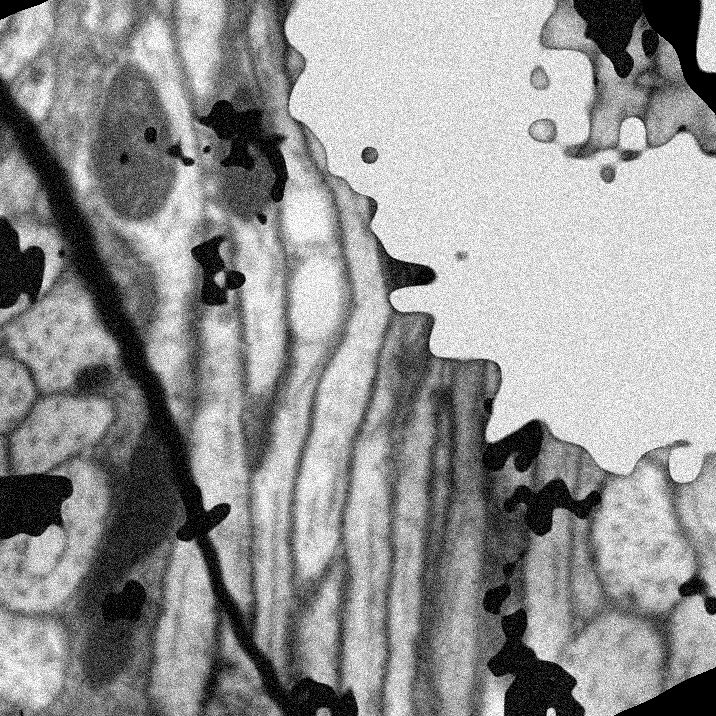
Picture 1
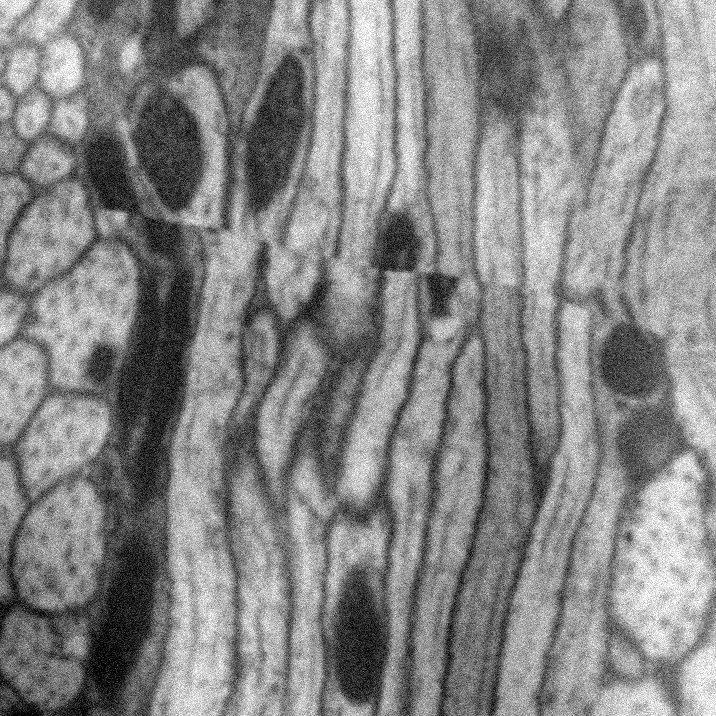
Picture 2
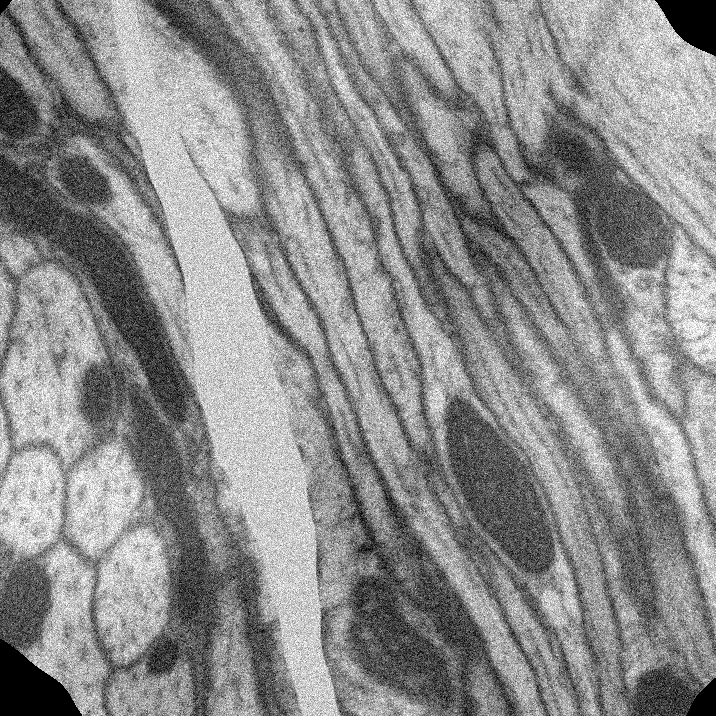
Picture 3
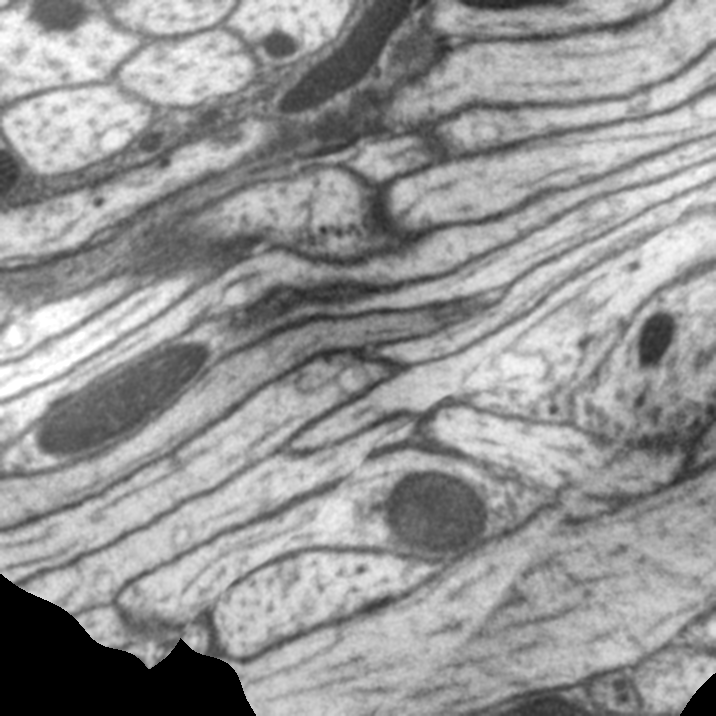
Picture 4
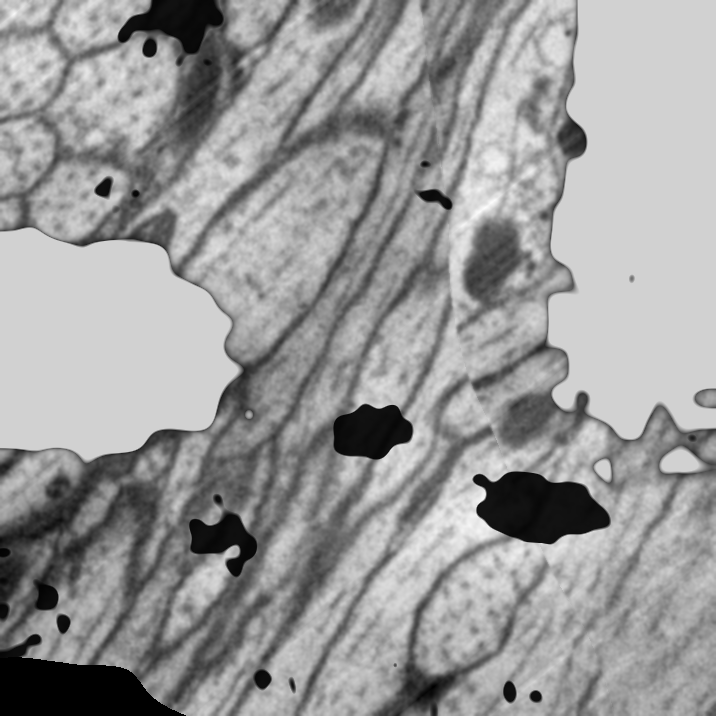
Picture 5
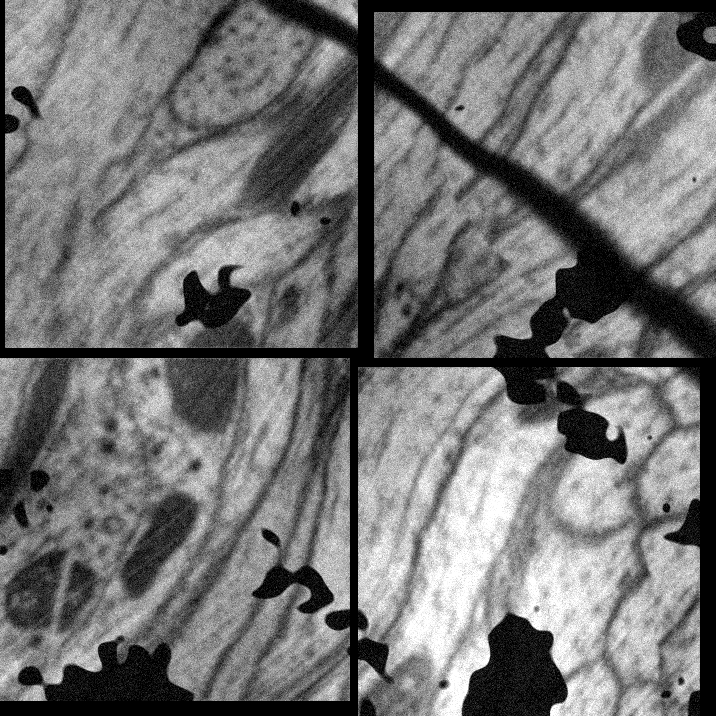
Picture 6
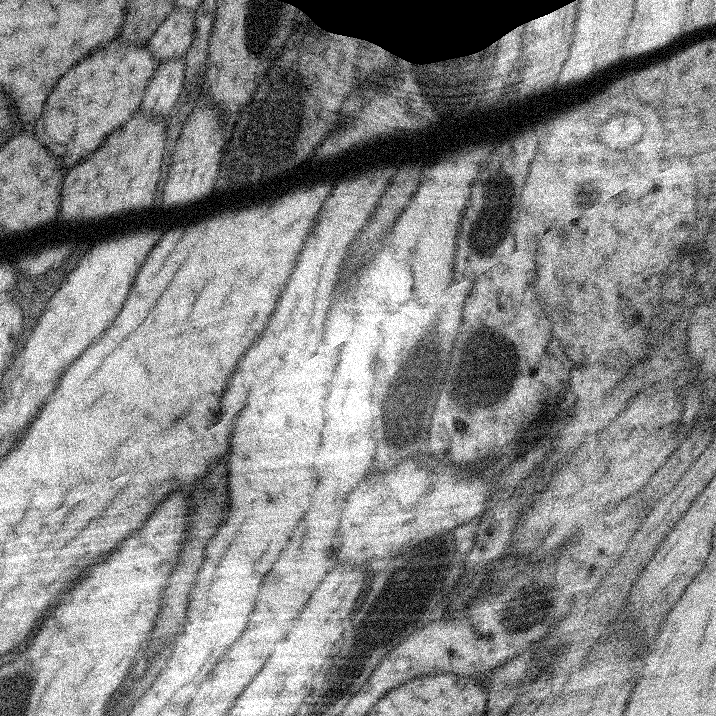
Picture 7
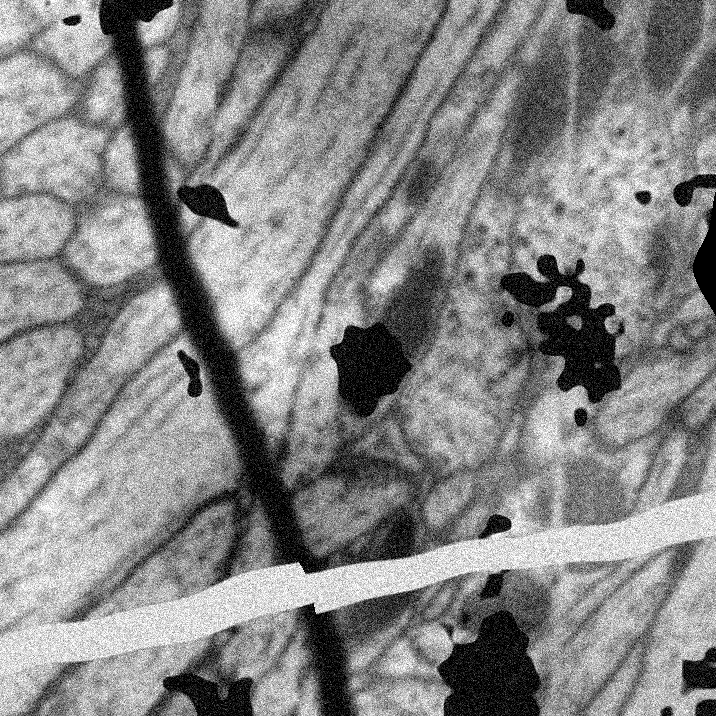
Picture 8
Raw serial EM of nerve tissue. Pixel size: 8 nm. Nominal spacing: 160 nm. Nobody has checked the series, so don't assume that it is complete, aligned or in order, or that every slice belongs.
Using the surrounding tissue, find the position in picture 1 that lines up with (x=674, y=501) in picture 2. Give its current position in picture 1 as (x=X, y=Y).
(x=618, y=498)

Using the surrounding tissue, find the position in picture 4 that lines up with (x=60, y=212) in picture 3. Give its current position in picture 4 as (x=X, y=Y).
(x=380, y=18)

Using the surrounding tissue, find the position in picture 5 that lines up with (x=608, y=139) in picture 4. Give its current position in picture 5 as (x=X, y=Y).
(x=409, y=24)

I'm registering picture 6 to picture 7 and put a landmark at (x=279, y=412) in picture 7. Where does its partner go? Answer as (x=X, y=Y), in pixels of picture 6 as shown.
(x=390, y=329)

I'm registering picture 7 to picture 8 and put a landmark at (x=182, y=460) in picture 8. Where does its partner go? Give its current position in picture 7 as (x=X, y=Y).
(x=126, y=448)

